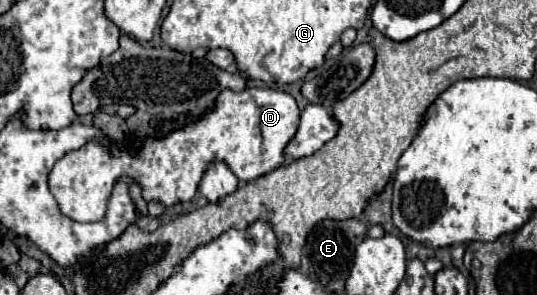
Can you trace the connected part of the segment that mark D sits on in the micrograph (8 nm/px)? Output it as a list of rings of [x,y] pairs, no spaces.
[[[246,88],[242,92],[224,90],[216,100],[214,112],[196,124],[188,124],[184,130],[170,132],[162,140],[146,140],[136,150],[136,156],[118,146],[106,152],[98,142],[88,142],[80,150],[68,152],[50,172],[50,192],[58,200],[62,214],[76,222],[102,220],[112,186],[124,174],[142,186],[144,200],[160,200],[164,206],[172,206],[196,194],[206,166],[214,160],[226,160],[240,182],[250,182],[276,170],[286,158],[286,146],[296,134],[298,120],[300,110],[296,100],[286,92],[272,88]]]

